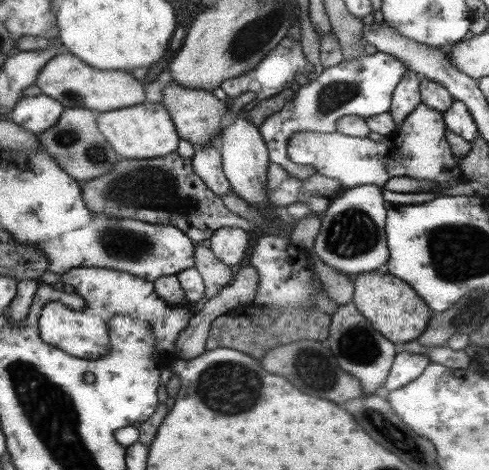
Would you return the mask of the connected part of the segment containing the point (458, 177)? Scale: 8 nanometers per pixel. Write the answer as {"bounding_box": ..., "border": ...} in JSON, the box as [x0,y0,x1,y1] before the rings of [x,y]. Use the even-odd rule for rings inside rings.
{"bounding_box":[290,103,466,189],"border":[[[420,103],[416,109],[406,117],[402,126],[382,140],[374,141],[368,137],[350,137],[343,133],[299,133],[290,141],[290,157],[294,157],[296,165],[314,165],[316,173],[319,175],[337,180],[344,189],[358,188],[361,186],[372,185],[376,188],[386,186],[389,180],[398,177],[408,177],[426,182],[435,182],[436,184],[448,183],[454,181],[452,188],[466,183],[461,165],[458,164],[458,158],[453,157],[453,150],[450,149],[448,137],[446,137],[447,125],[441,112]]]}

